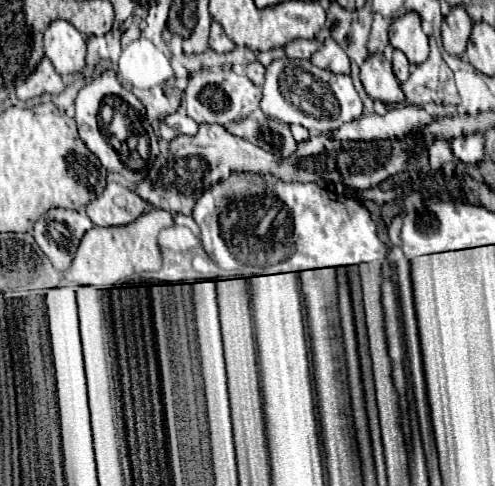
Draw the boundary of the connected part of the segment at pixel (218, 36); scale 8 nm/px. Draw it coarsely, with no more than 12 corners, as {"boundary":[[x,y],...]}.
{"boundary":[[211,22],[209,46],[229,52],[235,44],[227,38],[219,22]]}

